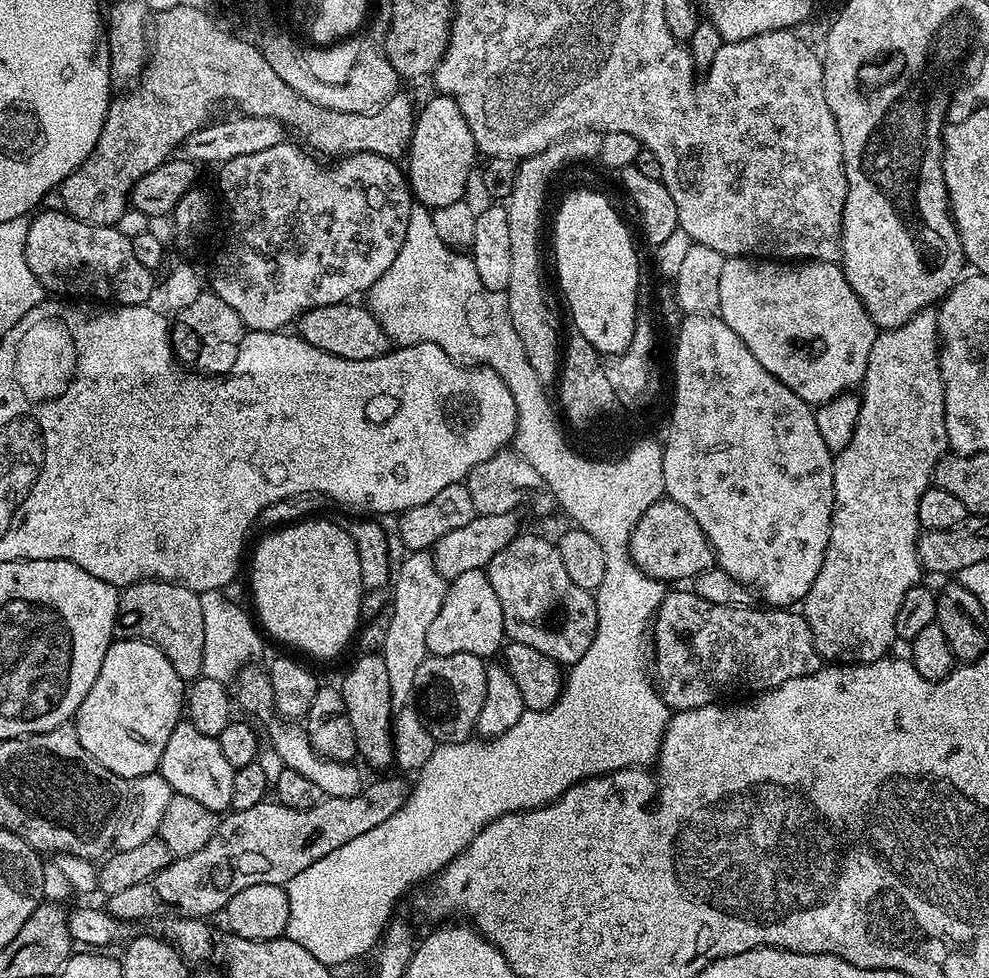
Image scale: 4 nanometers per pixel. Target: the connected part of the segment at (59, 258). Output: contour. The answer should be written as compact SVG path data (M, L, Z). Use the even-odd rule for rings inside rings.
M64 210L44 211L37 211L29 219L26 260L45 293L60 298L89 296L92 300L109 300L112 306L151 301L152 287L157 287L158 280L152 277L153 269L138 262L132 240L125 233L114 226L87 224Z

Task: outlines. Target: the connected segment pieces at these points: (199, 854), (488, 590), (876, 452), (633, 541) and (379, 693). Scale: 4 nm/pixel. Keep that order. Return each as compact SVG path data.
M395 775L389 780L376 780L373 784L371 781L358 795L350 798L329 796L318 806L310 806L310 810L294 810L279 802L265 802L258 806L250 806L250 810L229 811L221 819L214 838L210 838L210 842L206 842L202 850L173 859L172 863L166 865L158 874L146 878L146 882L138 882L138 886L130 886L130 890L122 890L122 894L107 897L106 911L115 920L125 922L156 919L159 921L161 918L198 920L212 918L208 916L214 915L215 912L223 913L228 907L230 898L234 898L238 890L246 890L246 886L259 884L287 886L290 878L294 878L294 874L302 874L306 866L318 862L318 858L326 858L330 850L346 846L346 842L358 838L358 834L374 830L374 826L386 822L390 814L398 814L398 810L402 810L410 791L410 784L409 781L404 781L407 779L403 775Z
M466 570L466 574L449 583L442 610L438 610L438 618L434 618L426 633L429 653L434 656L474 654L492 658L495 652L497 655L501 651L505 640L502 602L498 602L498 594L494 594L494 586L490 586L487 571Z
M924 308L910 322L897 328L889 328L877 335L874 346L870 350L868 369L862 381L862 395L860 396L860 413L858 426L854 430L854 438L850 438L850 446L841 452L835 453L832 461L834 470L834 510L832 511L832 525L830 538L826 546L826 554L822 562L822 570L818 570L818 578L814 578L814 586L805 594L802 601L802 615L810 626L814 646L819 650L821 657L828 662L840 664L869 664L875 660L885 659L889 655L888 647L897 643L896 623L898 622L898 609L902 606L902 598L911 588L921 583L922 569L920 556L916 553L916 542L922 531L918 518L918 502L922 502L922 494L933 483L936 475L936 464L949 451L948 435L946 434L946 406L944 405L944 383L940 377L940 324L936 321L936 312L932 308Z
M661 498L655 500L638 518L632 527L630 537L630 551L632 561L643 570L647 576L658 581L668 580L691 581L702 570L713 567L714 553L702 526L678 502Z
M383 655L364 656L344 676L344 684L339 685L344 695L350 726L354 726L354 738L359 759L365 760L372 768L384 768L393 763L392 722L394 705L390 698L390 678L386 675Z

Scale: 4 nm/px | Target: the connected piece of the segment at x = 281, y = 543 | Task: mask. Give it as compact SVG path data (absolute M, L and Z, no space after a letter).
M304 520L301 524L280 528L270 533L252 556L250 596L256 599L255 615L263 631L316 660L334 659L351 642L360 624L360 603L364 595L362 566L358 566L358 550L347 527L340 525L339 528L328 520Z

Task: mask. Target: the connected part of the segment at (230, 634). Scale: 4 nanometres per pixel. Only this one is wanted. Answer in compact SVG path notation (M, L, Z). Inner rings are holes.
M221 591L201 592L200 601L202 602L202 630L206 630L203 675L215 680L232 682L232 679L263 650L265 637L250 612L248 617L247 607L244 604L230 602L223 597Z

